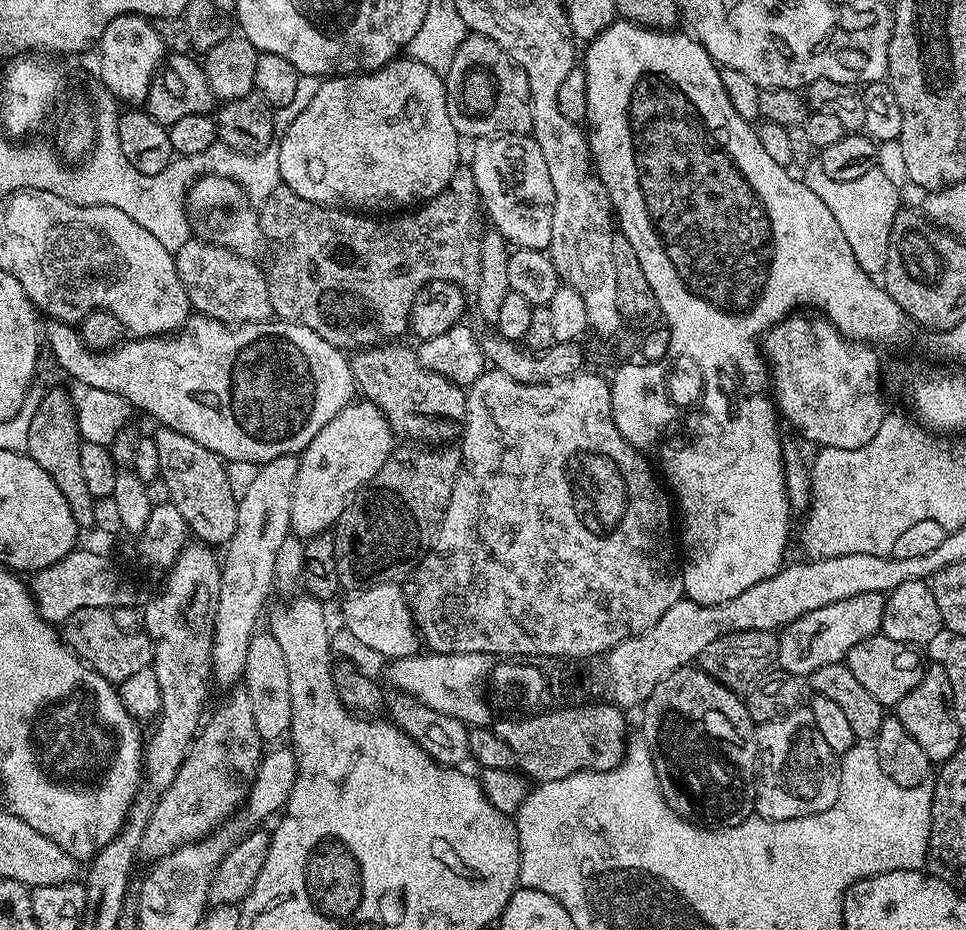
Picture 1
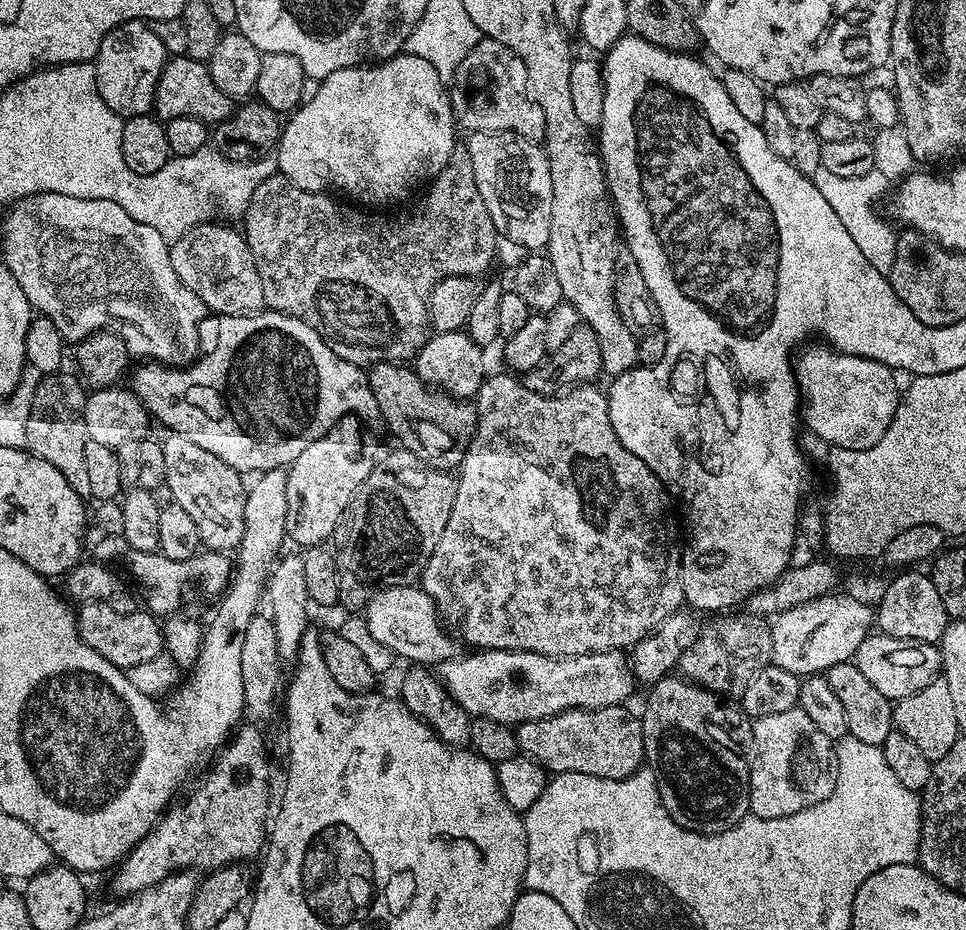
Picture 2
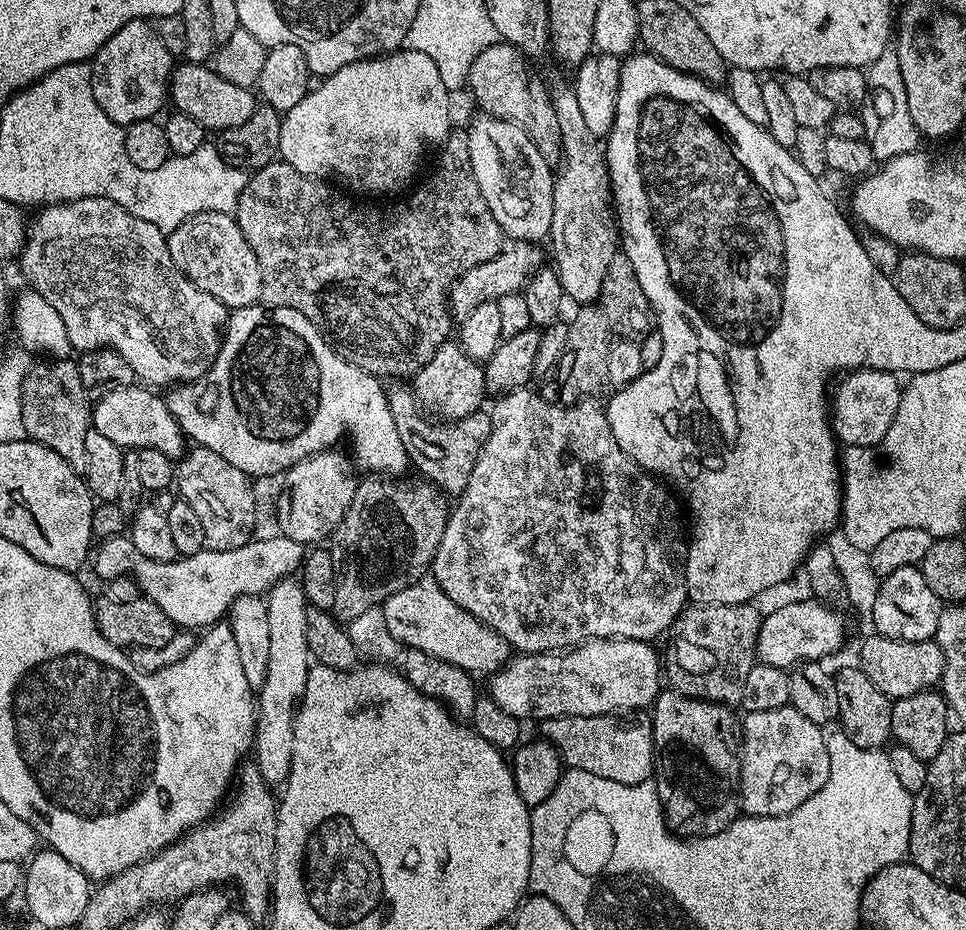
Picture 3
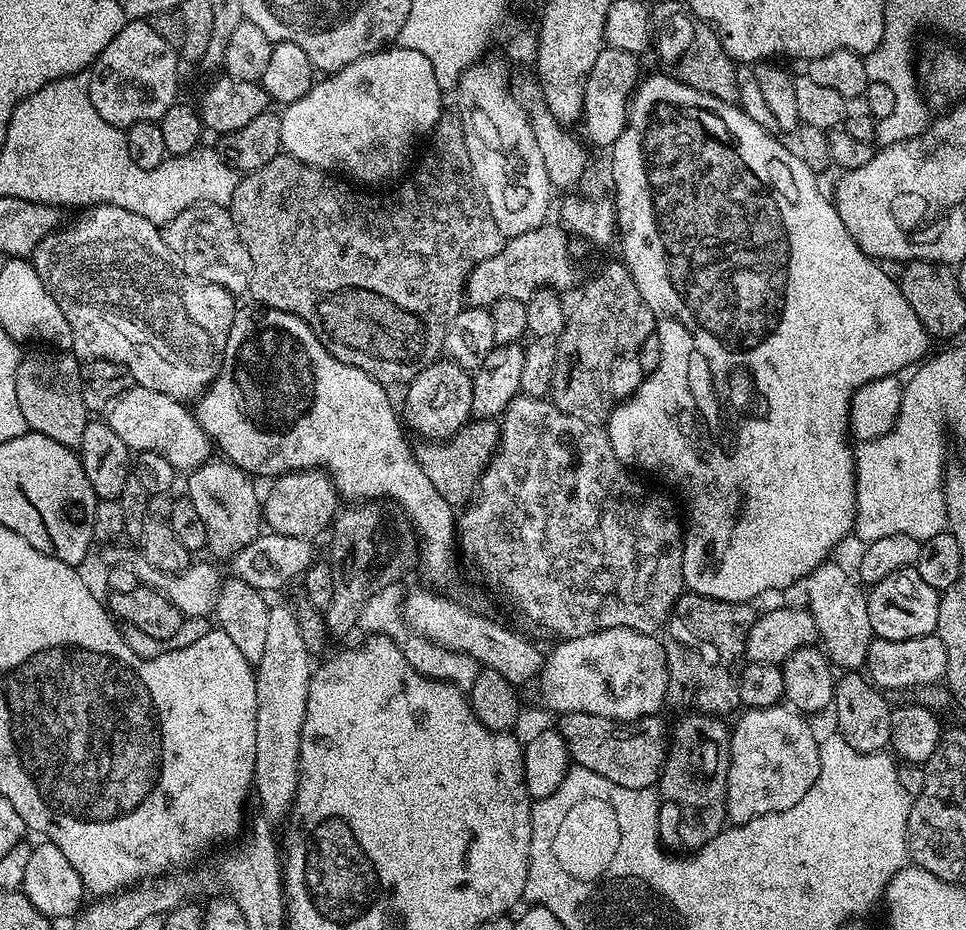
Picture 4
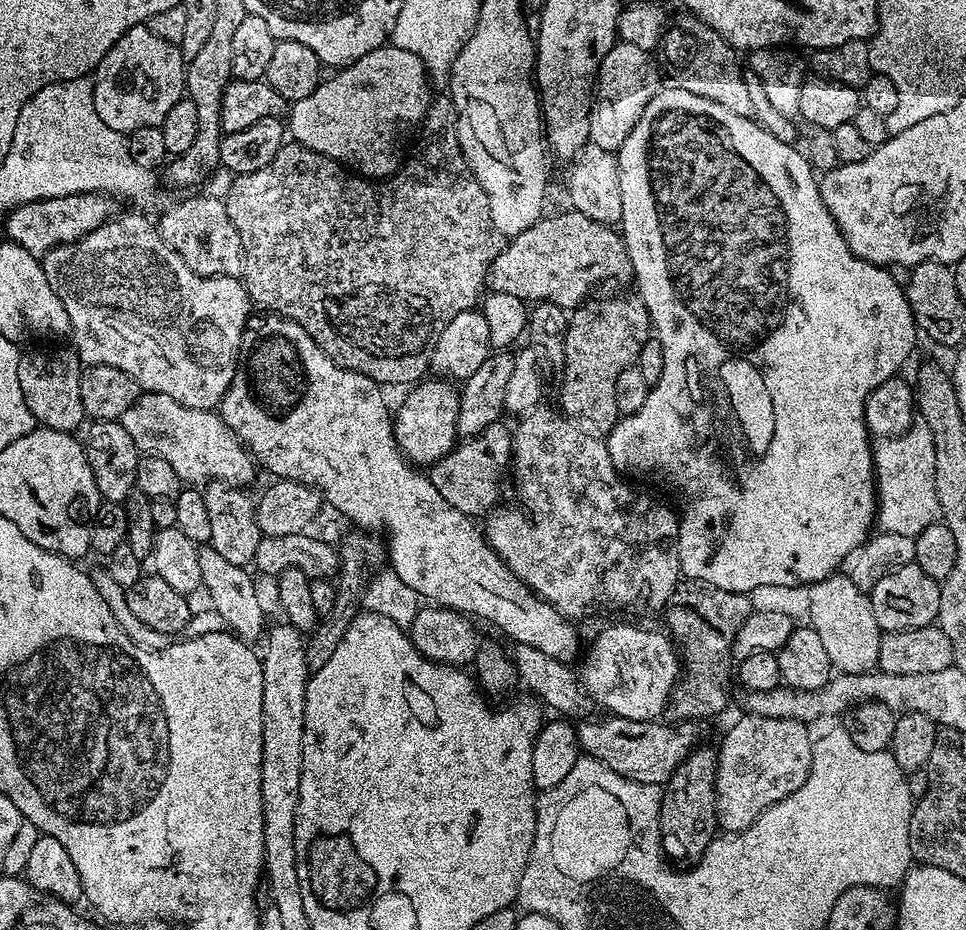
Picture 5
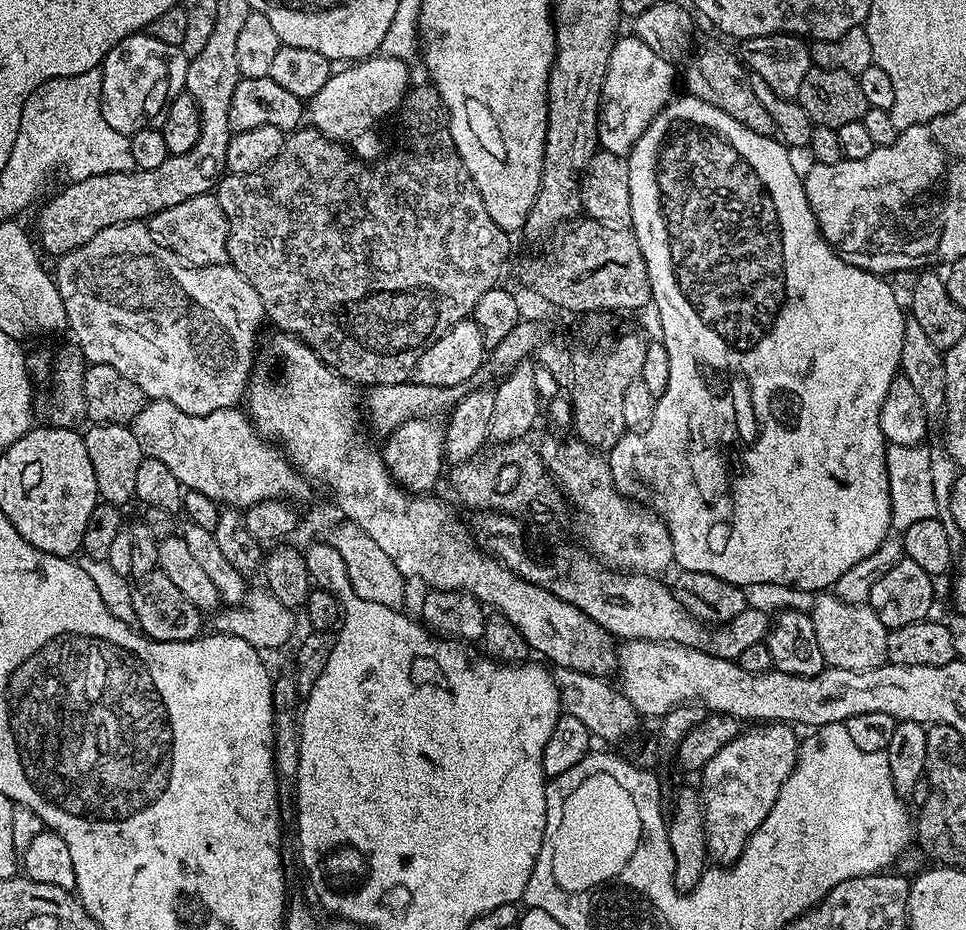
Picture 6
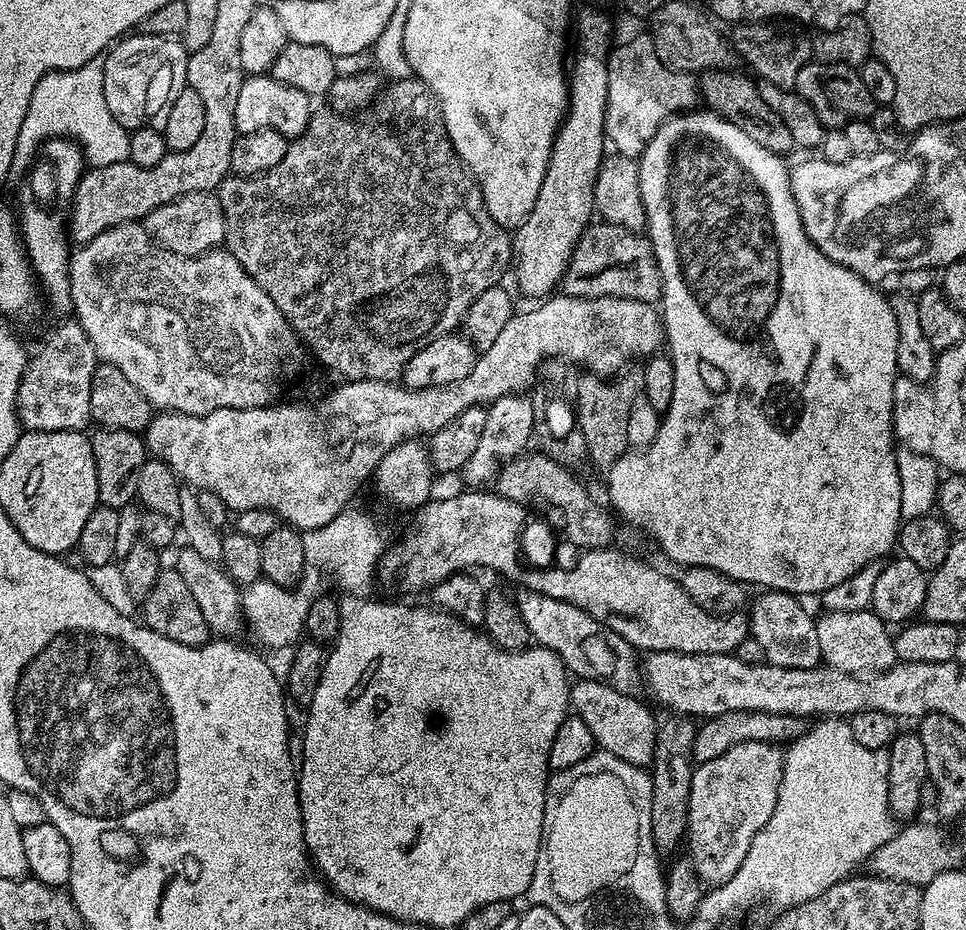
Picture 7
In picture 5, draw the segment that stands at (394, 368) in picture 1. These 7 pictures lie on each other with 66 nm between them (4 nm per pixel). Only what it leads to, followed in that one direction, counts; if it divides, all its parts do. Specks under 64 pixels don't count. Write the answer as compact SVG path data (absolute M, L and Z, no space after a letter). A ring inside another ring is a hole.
M496 421L482 434L467 437L457 443L452 451L431 465L428 477L450 506L473 518L485 517L497 507L496 477L511 465L513 439L511 429L507 428L503 421Z

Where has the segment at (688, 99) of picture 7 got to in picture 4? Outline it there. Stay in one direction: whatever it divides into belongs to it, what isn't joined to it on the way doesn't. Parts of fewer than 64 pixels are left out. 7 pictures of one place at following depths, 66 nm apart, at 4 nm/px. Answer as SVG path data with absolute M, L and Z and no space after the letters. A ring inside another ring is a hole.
M607 46L598 54L594 66L590 66L590 74L584 87L584 115L582 125L588 136L604 150L611 149L612 143L622 134L628 121L628 105L633 91L641 79L640 64L637 53L609 48Z

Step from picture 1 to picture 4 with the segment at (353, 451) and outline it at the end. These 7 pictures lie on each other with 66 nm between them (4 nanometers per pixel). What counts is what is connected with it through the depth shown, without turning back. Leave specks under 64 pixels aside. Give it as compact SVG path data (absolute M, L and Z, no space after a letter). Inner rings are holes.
M288 472L285 476L275 477L271 484L272 489L268 496L266 492L262 500L262 520L271 531L282 535L315 538L324 527L325 531L335 521L338 515L338 493L327 472Z

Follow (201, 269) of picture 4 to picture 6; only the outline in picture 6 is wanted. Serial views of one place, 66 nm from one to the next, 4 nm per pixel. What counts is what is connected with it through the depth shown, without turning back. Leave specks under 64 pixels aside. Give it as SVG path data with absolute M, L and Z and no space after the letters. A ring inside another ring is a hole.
M215 194L186 198L186 202L178 202L178 206L149 216L146 223L158 246L170 250L193 268L228 263L228 223Z

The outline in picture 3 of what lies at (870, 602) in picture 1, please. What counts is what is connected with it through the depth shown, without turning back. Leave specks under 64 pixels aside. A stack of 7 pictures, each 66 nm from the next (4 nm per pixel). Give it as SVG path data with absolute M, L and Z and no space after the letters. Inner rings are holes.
M816 598L792 600L760 621L756 654L759 663L793 669L805 662L824 662L844 644L844 620Z

